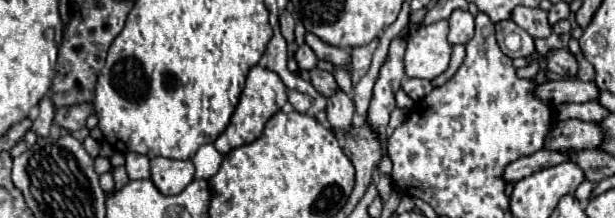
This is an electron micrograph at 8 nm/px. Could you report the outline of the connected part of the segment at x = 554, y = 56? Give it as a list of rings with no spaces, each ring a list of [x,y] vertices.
[[[559,49],[559,51],[551,51],[547,55],[547,69],[561,75],[563,79],[573,79],[579,71],[579,63],[569,51]]]

